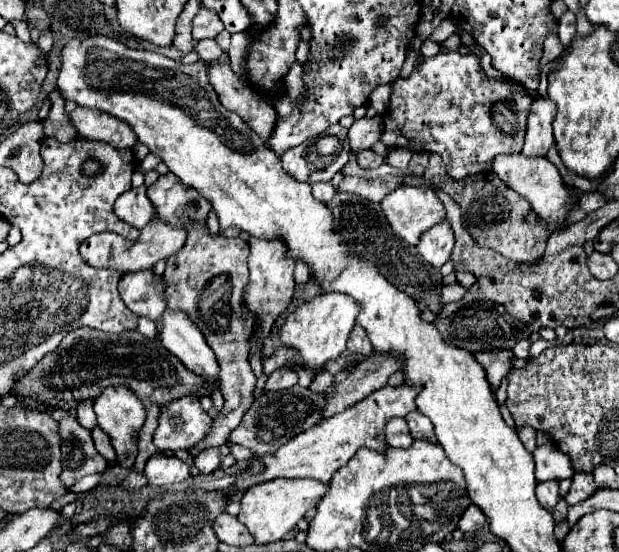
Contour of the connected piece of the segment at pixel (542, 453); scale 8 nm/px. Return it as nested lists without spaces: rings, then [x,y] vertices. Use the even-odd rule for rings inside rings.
[[[542,445],[536,447],[534,451],[534,461],[536,461],[536,481],[562,481],[570,479],[574,475],[574,469],[570,465],[568,455],[558,451],[554,445]]]

